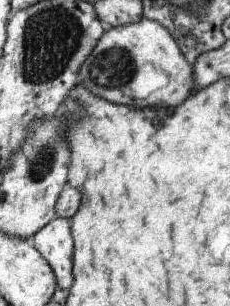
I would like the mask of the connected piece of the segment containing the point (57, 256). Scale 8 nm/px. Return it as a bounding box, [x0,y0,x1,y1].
[31,217,73,289]

